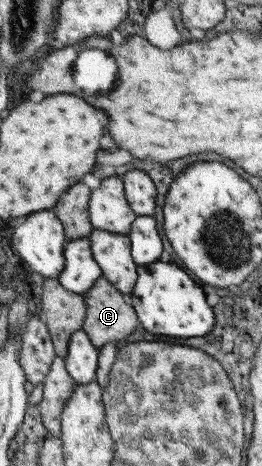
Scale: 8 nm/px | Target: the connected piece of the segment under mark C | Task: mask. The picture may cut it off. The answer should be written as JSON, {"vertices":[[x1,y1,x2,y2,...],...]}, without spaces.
{"vertices":[[100,277,90,291,82,293,82,298,86,302,87,310,87,319,82,324,82,329,88,334,90,342,99,349,104,347,106,343,126,339,140,325,134,306,126,303,124,294,104,277]]}

